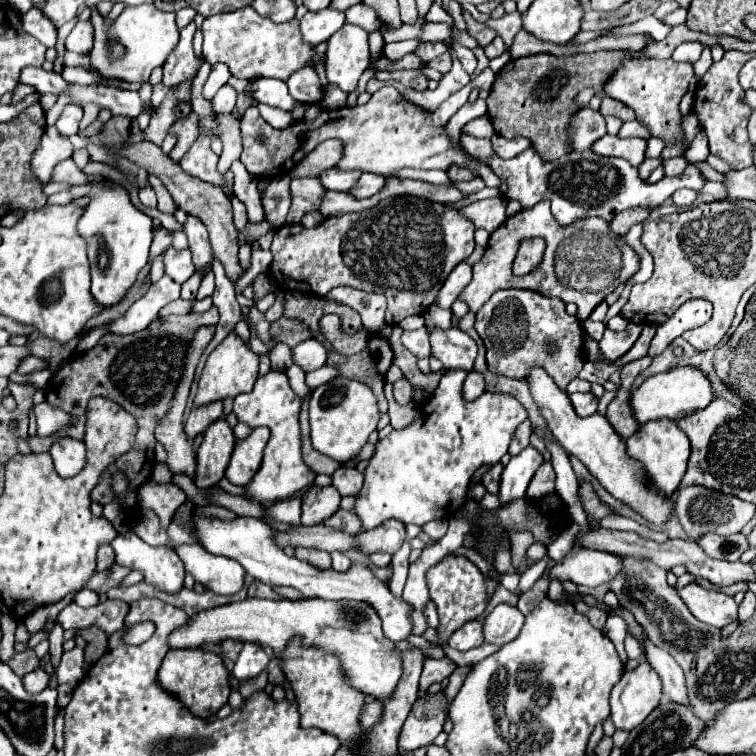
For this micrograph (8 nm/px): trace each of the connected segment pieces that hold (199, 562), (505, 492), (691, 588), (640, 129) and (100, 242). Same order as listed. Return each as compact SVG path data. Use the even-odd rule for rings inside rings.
M178 544L176 554L194 580L216 594L236 594L244 584L244 568L236 560L214 556L200 544Z
M528 446L504 466L504 472L500 478L500 490L498 490L500 506L506 506L512 500L526 496L526 488L542 462L544 458L540 456L540 452Z
M696 582L684 586L678 594L692 612L692 616L696 616L696 620L708 626L724 628L730 622L738 620L738 606L732 596L726 596L716 590L704 590Z
M632 120L632 122L626 122L620 130L620 136L638 136L638 138L644 138L648 140L648 128L644 128L644 124L640 124L638 120Z
M92 184L92 202L78 222L78 232L88 242L88 260L92 268L92 298L102 308L116 306L136 282L140 270L148 262L148 250L152 244L152 218L140 212L126 192L126 188L104 188Z

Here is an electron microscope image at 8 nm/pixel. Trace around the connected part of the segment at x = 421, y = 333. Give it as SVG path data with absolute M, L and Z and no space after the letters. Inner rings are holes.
M426 328L414 330L414 332L402 332L402 344L416 356L416 358L428 358L430 356L430 342Z

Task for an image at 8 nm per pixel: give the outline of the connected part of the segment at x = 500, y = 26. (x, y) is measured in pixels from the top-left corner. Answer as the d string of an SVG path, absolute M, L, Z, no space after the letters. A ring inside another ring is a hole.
M516 10L505 14L500 19L489 19L485 24L494 28L509 48L515 35L522 29L522 18L521 14Z

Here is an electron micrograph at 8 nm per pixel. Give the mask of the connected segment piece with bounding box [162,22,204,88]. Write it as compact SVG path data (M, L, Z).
M188 24L180 30L180 40L172 54L166 58L163 70L162 83L168 87L174 87L189 79L193 79L204 62L202 56L196 56L192 50L192 36L194 36L196 24Z

